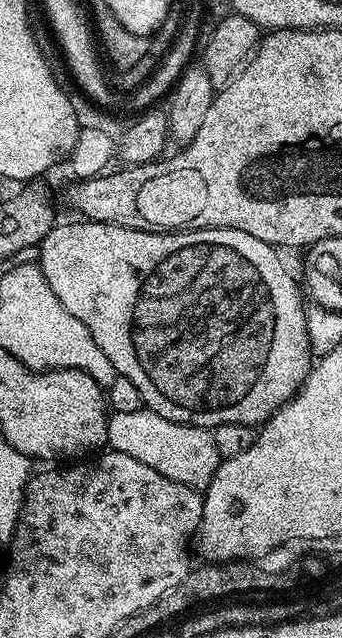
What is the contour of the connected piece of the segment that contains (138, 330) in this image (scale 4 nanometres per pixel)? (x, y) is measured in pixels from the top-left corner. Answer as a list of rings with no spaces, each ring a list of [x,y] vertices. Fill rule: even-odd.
[[[75,219],[72,225],[56,224],[47,233],[47,237],[38,246],[37,264],[42,269],[45,279],[49,283],[49,287],[53,287],[53,295],[57,295],[57,299],[61,299],[67,306],[69,315],[77,315],[77,319],[81,319],[81,323],[85,323],[85,327],[89,327],[89,331],[93,335],[93,339],[97,343],[97,347],[101,347],[105,351],[105,359],[109,359],[109,363],[113,363],[116,374],[125,379],[133,379],[137,383],[137,387],[143,396],[143,404],[146,408],[153,410],[157,415],[165,415],[165,419],[173,419],[177,423],[185,423],[186,425],[196,425],[202,429],[218,430],[221,425],[229,423],[241,423],[252,427],[258,426],[260,423],[271,418],[271,414],[275,412],[279,406],[284,405],[286,401],[290,401],[299,388],[305,383],[305,379],[311,373],[313,364],[313,354],[311,352],[311,344],[307,335],[307,309],[303,305],[304,294],[301,292],[300,282],[283,266],[283,261],[279,258],[280,250],[276,246],[265,243],[261,239],[253,239],[253,235],[245,235],[245,231],[233,231],[232,229],[188,229],[186,231],[152,231],[149,229],[126,229],[120,225],[107,225],[104,221],[89,221],[86,219]]]

